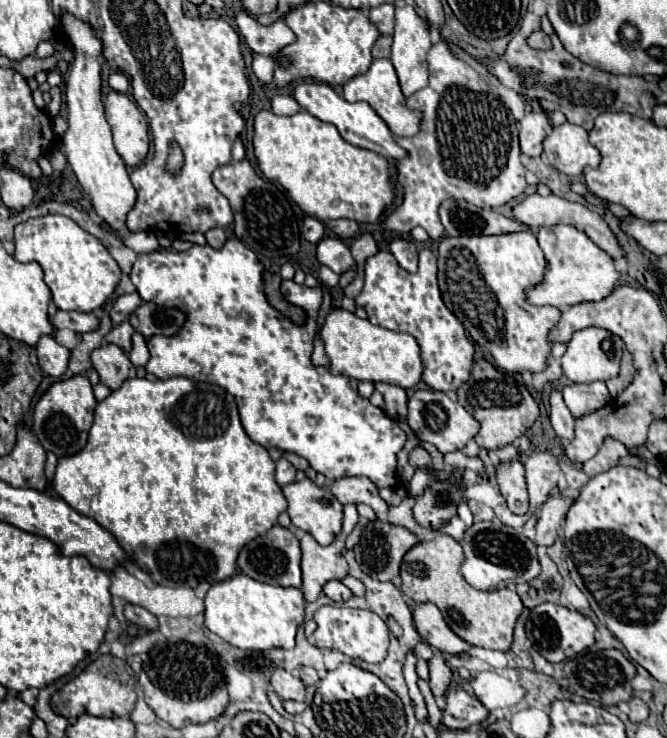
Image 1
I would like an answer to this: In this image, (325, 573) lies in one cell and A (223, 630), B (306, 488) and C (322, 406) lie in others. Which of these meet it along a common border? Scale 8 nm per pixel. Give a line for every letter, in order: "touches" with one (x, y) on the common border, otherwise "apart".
A: touches (303, 595)
B: touches (317, 541)
C: apart

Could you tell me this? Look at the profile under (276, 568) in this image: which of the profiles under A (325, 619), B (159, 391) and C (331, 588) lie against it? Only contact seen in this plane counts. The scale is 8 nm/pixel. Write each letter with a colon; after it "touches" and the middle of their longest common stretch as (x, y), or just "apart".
A: apart
B: touches (250, 541)
C: apart

